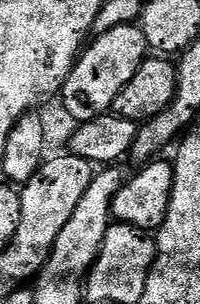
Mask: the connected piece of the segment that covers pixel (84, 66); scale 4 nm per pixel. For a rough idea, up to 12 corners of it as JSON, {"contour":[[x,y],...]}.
{"contour":[[140,25],[96,35],[59,97],[80,124],[110,113],[149,53]]}

